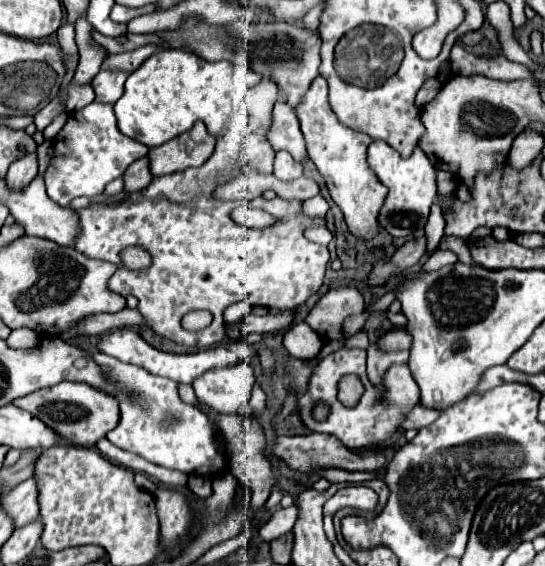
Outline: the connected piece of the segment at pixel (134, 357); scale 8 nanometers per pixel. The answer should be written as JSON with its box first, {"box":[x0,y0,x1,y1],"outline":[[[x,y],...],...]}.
{"box":[99,328,217,384],"outline":[[[121,328],[121,330],[115,330],[115,332],[109,332],[105,334],[101,340],[99,340],[99,350],[103,354],[109,354],[121,362],[127,362],[127,364],[135,364],[135,366],[141,366],[145,370],[149,370],[151,374],[157,374],[157,376],[165,376],[165,378],[171,378],[175,382],[183,382],[183,384],[191,384],[199,374],[211,370],[211,368],[217,368],[217,358],[213,358],[213,348],[209,350],[201,350],[197,354],[167,354],[167,352],[161,352],[161,350],[155,350],[153,346],[149,346],[137,332],[129,330],[129,328]]]}

